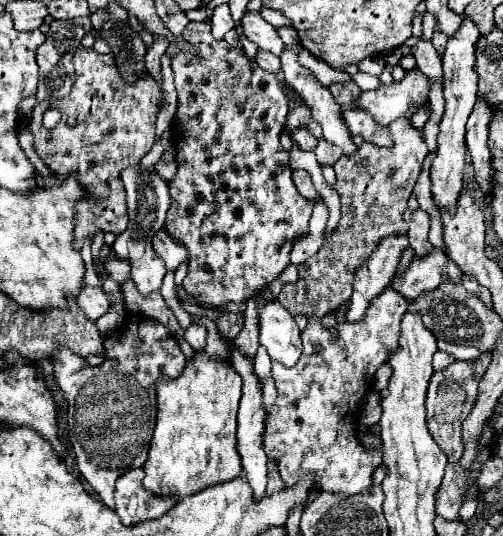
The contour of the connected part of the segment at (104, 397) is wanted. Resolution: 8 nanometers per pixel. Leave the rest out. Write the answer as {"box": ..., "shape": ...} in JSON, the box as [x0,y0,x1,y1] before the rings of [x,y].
{"box":[51,318,187,510],"shape":[[[153,318],[147,320],[129,320],[121,330],[115,330],[107,334],[105,338],[105,362],[101,366],[89,366],[83,358],[79,358],[71,348],[63,346],[51,356],[53,364],[53,378],[57,386],[61,388],[69,410],[67,410],[67,440],[71,442],[71,448],[75,452],[75,462],[81,472],[81,476],[91,484],[91,488],[99,494],[101,502],[115,510],[113,502],[113,492],[115,492],[115,482],[119,476],[123,476],[131,468],[139,468],[147,460],[149,452],[149,442],[151,442],[151,432],[155,428],[155,382],[157,378],[169,376],[175,378],[181,374],[187,358],[181,352],[179,344],[175,338],[167,338],[167,328]]]}

